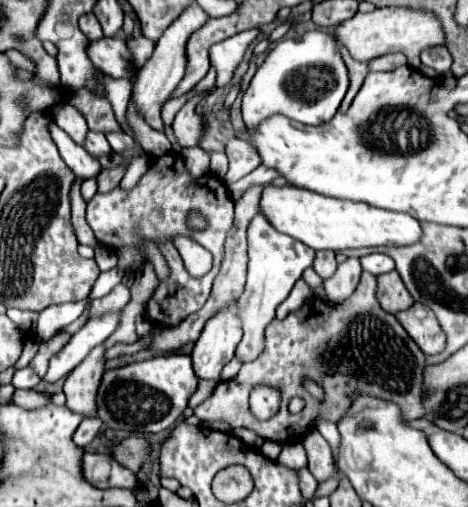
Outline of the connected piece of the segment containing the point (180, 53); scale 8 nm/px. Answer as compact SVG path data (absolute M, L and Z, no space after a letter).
M194 2L190 4L190 8L186 8L178 20L174 20L174 24L162 34L162 38L158 40L156 48L154 48L154 54L152 58L144 64L144 68L140 68L138 72L138 82L134 84L134 102L138 104L142 116L146 118L146 122L154 128L154 130L164 130L164 122L162 122L162 116L160 116L160 108L162 108L162 102L168 100L168 96L172 94L172 90L178 86L178 82L182 80L184 76L184 70L186 70L186 52L184 52L184 46L186 46L186 40L188 36L198 30L204 22L208 20L208 14Z

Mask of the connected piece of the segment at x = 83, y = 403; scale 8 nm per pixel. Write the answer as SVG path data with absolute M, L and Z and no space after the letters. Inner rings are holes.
M96 346L82 364L78 364L64 382L66 408L82 416L96 416L94 396L104 374L104 346Z

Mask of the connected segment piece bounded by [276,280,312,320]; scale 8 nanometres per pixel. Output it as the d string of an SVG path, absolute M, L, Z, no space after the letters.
M298 280L298 282L294 284L290 296L278 306L276 318L278 318L278 320L284 320L292 310L298 310L310 296L312 296L312 290L308 288L308 284L306 284L304 280Z

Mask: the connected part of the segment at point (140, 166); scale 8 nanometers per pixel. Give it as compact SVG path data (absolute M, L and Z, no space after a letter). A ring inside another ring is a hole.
M140 156L140 158L134 158L134 160L128 162L128 168L126 168L126 174L124 174L124 180L122 180L124 188L136 186L140 176L148 170L148 164L150 164L148 160L150 160L148 156Z

